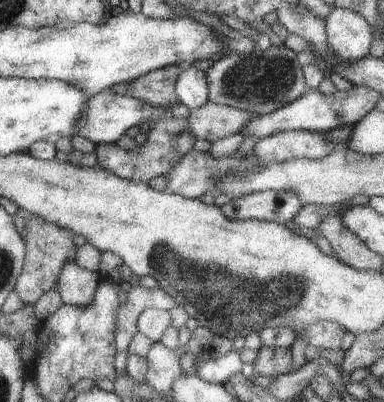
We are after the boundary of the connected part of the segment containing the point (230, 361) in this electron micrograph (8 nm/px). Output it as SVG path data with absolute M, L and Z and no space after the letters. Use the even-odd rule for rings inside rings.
M236 349L222 358L210 359L210 361L206 361L202 357L194 359L195 375L214 384L225 384L232 375L242 373L243 364L240 353Z

